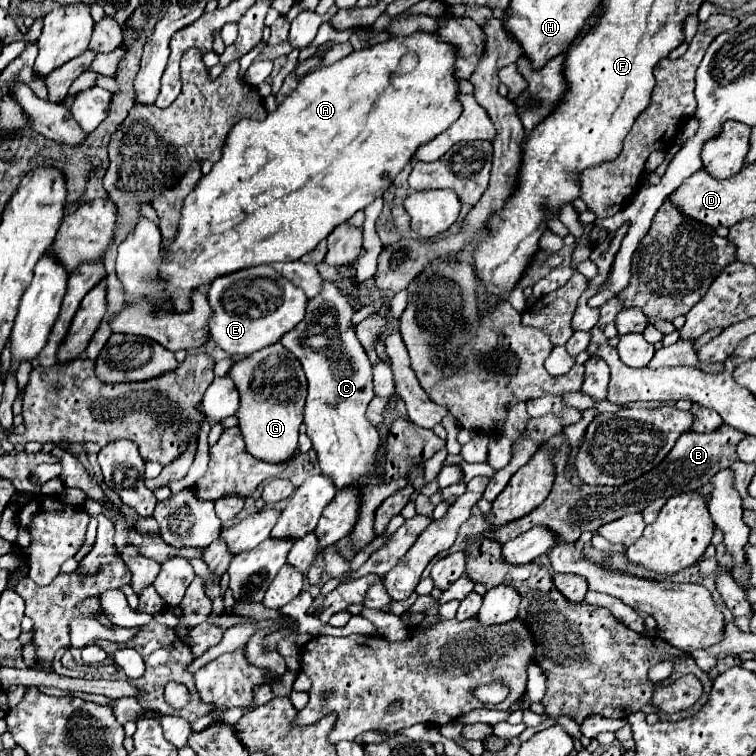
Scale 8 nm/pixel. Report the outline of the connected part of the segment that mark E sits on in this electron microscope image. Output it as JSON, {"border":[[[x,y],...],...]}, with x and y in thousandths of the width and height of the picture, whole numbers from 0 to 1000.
{"border":[[[336,352],[302,365],[291,365],[280,373],[275,399],[280,402],[278,444],[304,471],[331,471],[354,455],[370,450],[373,442],[386,437],[405,410],[405,389],[384,376],[357,352]]]}

